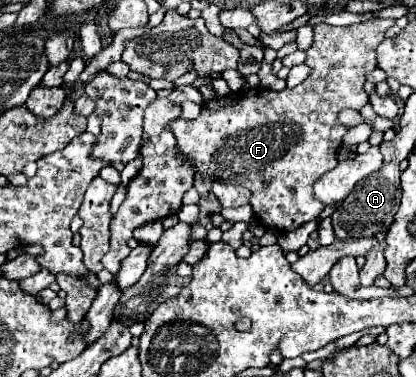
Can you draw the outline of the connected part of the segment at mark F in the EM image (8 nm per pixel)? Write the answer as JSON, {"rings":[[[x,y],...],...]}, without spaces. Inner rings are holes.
{"rings":[[[372,18],[368,20],[366,24],[354,24],[354,26],[346,26],[346,28],[338,28],[338,26],[328,26],[328,24],[318,24],[314,26],[314,42],[312,46],[306,50],[306,64],[310,66],[310,76],[296,88],[284,88],[280,92],[274,92],[274,90],[268,90],[268,88],[250,88],[250,90],[240,90],[240,92],[234,92],[234,94],[228,94],[228,98],[222,98],[222,100],[210,100],[204,104],[202,108],[202,114],[196,118],[196,120],[174,120],[170,124],[170,130],[174,132],[176,140],[178,140],[178,152],[182,156],[188,156],[192,162],[194,162],[194,168],[198,172],[202,172],[204,176],[210,176],[212,180],[224,180],[224,182],[230,182],[230,184],[240,184],[240,186],[246,186],[250,192],[252,192],[252,208],[254,208],[254,214],[256,218],[266,226],[266,228],[274,228],[274,232],[278,234],[286,234],[286,232],[292,232],[296,230],[298,226],[314,220],[320,216],[320,212],[324,210],[324,204],[320,200],[314,198],[314,182],[328,170],[332,170],[336,164],[338,164],[338,150],[342,146],[342,136],[348,132],[348,126],[340,124],[338,122],[338,112],[342,108],[354,108],[354,110],[362,110],[362,106],[368,102],[368,94],[366,90],[362,88],[364,80],[366,80],[366,74],[372,72],[376,68],[376,48],[378,44],[384,40],[384,32],[394,26],[394,20],[392,18]]]}

